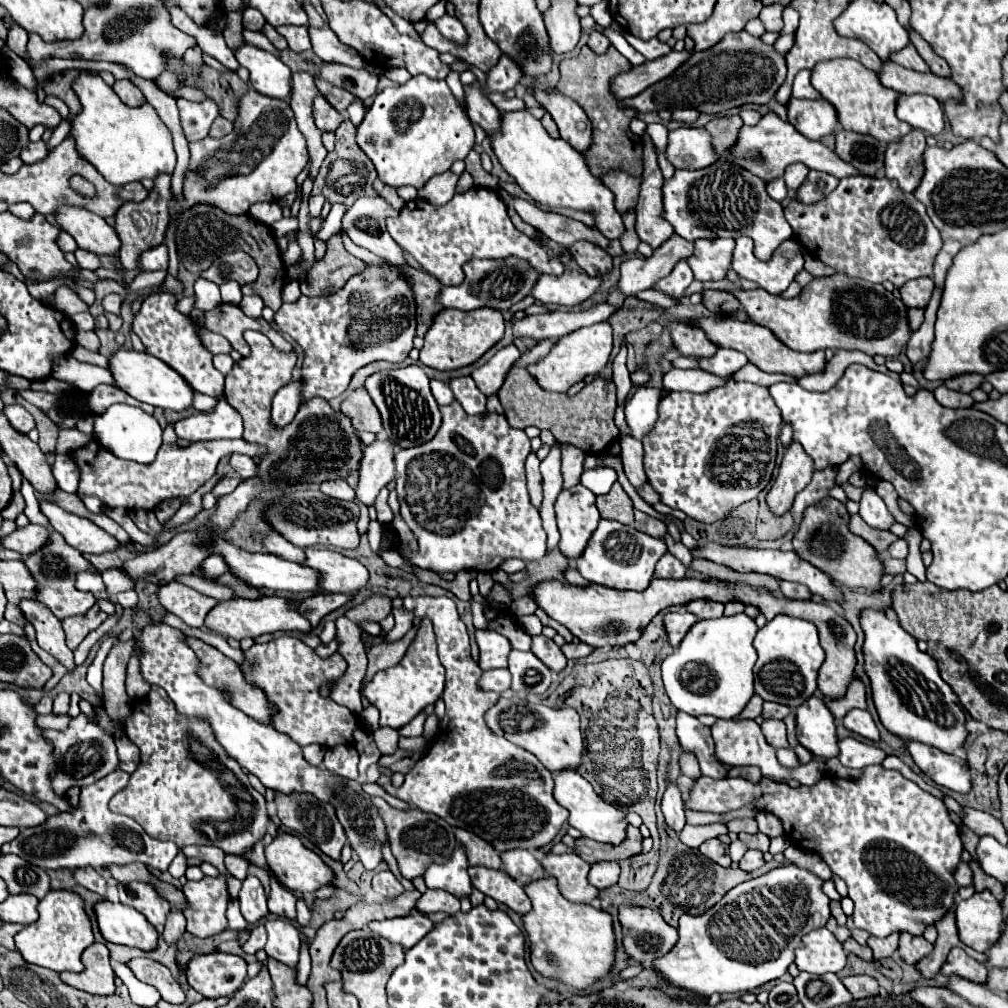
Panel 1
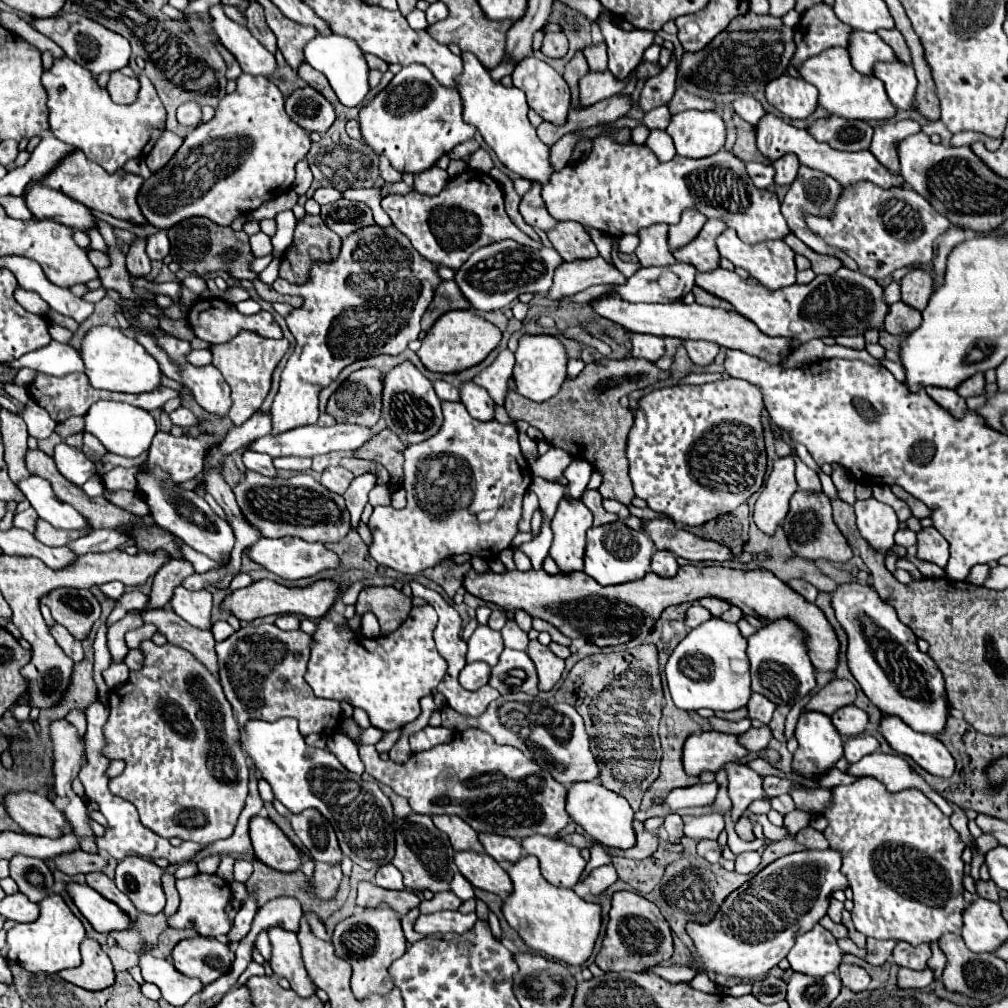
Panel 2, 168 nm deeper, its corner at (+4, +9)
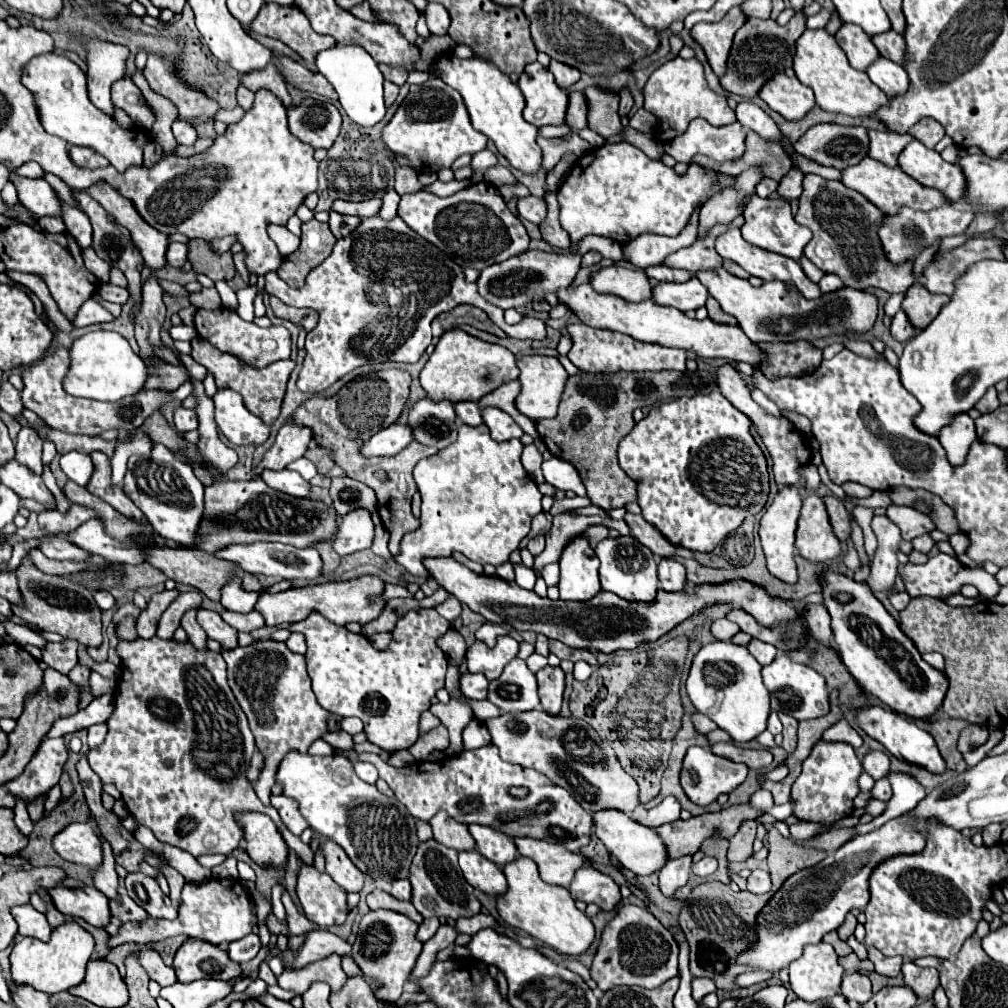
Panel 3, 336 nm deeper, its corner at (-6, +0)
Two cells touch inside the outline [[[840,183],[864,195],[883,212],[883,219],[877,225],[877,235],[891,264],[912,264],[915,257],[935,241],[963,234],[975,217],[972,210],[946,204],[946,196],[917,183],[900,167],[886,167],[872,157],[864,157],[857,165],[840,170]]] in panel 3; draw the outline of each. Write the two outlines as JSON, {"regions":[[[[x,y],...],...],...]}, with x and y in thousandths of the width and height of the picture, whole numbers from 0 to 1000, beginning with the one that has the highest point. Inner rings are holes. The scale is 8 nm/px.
{"regions":[[[[857,156],[850,164],[844,164],[844,166],[833,169],[833,182],[836,182],[838,186],[845,189],[850,189],[857,193],[876,212],[891,211],[894,204],[922,209],[938,202],[938,194],[935,193],[932,189],[910,182],[908,178],[902,176],[893,166],[879,166],[879,164],[876,164],[876,162],[869,158],[865,158],[865,156]]],[[[937,202],[928,208],[914,209],[904,205],[894,204],[891,211],[876,212],[876,217],[870,223],[870,233],[880,259],[884,262],[903,261],[919,245],[938,235],[953,233],[962,224],[967,215],[964,208],[956,208],[951,204]]]]}

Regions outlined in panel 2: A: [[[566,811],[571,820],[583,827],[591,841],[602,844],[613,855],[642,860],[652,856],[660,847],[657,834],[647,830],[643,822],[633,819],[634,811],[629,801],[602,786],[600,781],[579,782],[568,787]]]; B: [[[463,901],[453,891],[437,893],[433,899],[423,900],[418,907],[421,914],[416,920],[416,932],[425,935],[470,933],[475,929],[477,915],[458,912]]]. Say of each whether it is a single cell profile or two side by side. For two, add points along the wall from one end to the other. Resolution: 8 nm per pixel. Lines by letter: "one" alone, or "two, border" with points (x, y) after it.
A: two, border (634, 820), (631, 825), (635, 834), (635, 844), (631, 848), (612, 848), (609, 850)
B: two, border (457, 911), (442, 909), (433, 913), (421, 914)

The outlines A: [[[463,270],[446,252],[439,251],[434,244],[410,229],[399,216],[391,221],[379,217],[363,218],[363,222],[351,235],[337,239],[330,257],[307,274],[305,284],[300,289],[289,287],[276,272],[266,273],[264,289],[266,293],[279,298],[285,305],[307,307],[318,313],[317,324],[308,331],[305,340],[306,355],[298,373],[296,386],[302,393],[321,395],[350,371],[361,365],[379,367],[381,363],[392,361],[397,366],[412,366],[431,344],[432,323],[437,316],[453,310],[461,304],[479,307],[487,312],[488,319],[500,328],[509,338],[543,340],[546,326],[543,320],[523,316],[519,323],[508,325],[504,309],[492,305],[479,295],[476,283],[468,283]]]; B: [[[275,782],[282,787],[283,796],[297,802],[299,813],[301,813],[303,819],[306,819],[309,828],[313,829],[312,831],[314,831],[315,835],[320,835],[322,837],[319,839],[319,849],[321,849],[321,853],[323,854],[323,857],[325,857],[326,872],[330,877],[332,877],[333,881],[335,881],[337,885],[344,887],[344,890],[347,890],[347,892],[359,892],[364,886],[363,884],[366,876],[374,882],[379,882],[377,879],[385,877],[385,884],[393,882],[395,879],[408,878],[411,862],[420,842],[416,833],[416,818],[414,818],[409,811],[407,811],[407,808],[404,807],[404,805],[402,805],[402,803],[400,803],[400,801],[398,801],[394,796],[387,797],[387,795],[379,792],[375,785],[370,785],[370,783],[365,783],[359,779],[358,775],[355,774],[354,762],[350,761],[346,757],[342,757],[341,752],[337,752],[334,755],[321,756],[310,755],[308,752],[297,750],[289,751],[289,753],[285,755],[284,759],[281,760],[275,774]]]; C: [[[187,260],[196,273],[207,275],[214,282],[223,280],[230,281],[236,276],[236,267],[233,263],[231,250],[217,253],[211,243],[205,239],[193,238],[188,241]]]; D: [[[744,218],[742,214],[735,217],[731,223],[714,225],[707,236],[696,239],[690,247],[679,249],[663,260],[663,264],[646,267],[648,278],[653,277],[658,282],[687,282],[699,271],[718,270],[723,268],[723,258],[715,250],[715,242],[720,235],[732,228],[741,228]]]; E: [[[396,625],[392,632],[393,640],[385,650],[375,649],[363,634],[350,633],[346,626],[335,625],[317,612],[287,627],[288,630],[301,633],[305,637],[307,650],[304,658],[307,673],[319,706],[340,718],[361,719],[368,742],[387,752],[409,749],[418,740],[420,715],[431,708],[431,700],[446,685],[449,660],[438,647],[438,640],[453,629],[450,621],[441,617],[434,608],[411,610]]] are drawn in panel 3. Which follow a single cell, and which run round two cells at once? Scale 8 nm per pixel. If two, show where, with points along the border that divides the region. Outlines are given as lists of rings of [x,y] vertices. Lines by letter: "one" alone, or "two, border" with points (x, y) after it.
A: one
B: two, border (322, 838), (327, 837), (334, 840), (344, 850), (350, 860), (366, 875)
C: one
D: two, border (663, 264), (684, 268), (692, 275)
E: one

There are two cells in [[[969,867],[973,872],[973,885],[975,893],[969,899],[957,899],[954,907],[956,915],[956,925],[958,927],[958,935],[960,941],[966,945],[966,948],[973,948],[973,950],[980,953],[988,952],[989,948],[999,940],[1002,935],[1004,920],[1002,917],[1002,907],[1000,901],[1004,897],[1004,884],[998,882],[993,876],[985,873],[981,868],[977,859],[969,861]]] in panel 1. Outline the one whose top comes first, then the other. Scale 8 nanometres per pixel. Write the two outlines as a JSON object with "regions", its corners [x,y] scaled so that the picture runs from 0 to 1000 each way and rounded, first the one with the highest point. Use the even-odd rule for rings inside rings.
{"regions":[[[[963,852],[963,854],[961,854],[961,860],[965,865],[965,878],[967,878],[967,885],[980,882],[987,891],[994,894],[996,890],[996,877],[993,877],[993,875],[990,875],[985,869],[977,866],[971,855],[969,855],[969,852]]],[[[980,882],[965,886],[958,894],[949,892],[946,903],[951,932],[958,940],[980,944],[994,928],[994,900]]]]}

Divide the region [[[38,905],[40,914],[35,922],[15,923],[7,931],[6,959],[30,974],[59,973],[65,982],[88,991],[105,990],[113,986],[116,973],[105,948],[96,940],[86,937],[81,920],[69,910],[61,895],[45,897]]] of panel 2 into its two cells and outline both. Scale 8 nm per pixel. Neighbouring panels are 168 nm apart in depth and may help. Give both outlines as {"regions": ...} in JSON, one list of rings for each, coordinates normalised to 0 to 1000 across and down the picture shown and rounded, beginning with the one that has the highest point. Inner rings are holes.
{"regions":[[[[59,887],[43,891],[38,898],[40,907],[35,915],[15,916],[7,924],[6,951],[30,966],[58,966],[61,962],[76,960],[80,954],[80,934],[85,931],[80,913],[68,903]]],[[[83,931],[79,938],[80,954],[76,960],[61,962],[60,970],[87,983],[104,982],[114,976],[115,965],[104,940],[95,933]]]]}

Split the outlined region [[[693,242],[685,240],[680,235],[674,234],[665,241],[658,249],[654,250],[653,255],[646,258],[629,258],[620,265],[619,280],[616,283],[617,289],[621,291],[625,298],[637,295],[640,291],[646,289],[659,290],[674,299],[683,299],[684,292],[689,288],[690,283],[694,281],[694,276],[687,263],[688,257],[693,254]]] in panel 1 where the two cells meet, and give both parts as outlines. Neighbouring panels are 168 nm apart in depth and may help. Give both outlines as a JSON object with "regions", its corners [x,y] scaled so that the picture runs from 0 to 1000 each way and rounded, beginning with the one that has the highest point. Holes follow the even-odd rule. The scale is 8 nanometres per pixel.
{"regions":[[[[672,232],[666,233],[645,255],[624,256],[618,259],[615,263],[616,275],[611,281],[612,287],[620,296],[647,287],[655,277],[664,273],[673,258],[683,257],[688,249],[688,240]]],[[[681,257],[673,258],[668,264],[668,268],[659,277],[655,277],[649,284],[650,288],[659,290],[669,297],[678,297],[679,290],[688,279],[688,274]]]]}

